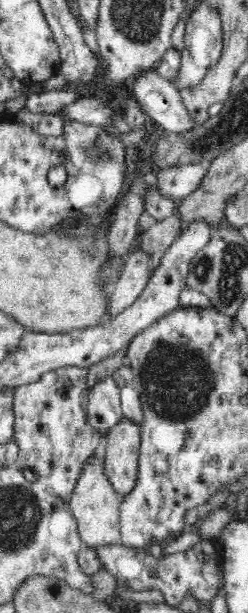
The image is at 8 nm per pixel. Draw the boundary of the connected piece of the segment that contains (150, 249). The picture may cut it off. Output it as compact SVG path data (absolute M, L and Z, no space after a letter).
M177 212L163 220L159 219L147 231L140 231L136 247L141 247L151 261L150 278L153 278L160 258L165 254L168 246L173 244L181 230L181 218Z

